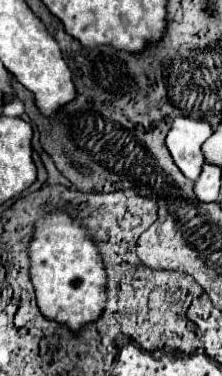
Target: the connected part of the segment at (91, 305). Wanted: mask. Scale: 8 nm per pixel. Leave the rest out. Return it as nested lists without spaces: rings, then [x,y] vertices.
[[[61,212],[39,220],[29,244],[29,258],[37,304],[47,318],[57,320],[71,330],[79,330],[99,318],[105,302],[101,296],[105,288],[105,270],[87,230],[81,224]]]

